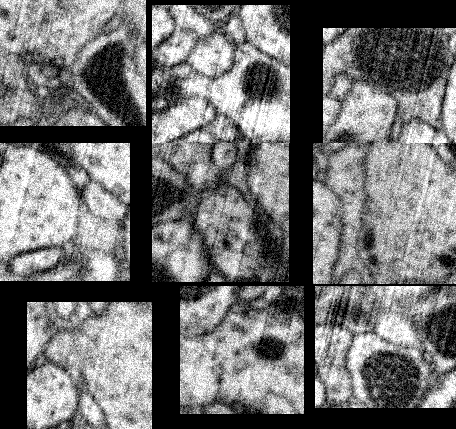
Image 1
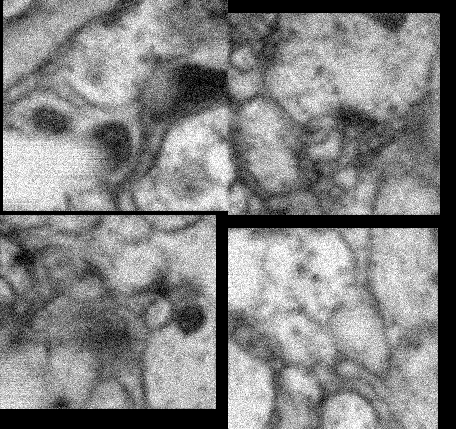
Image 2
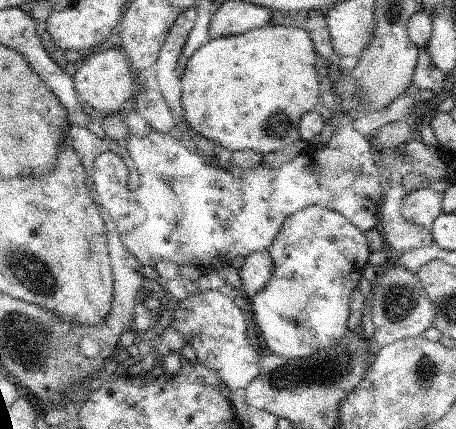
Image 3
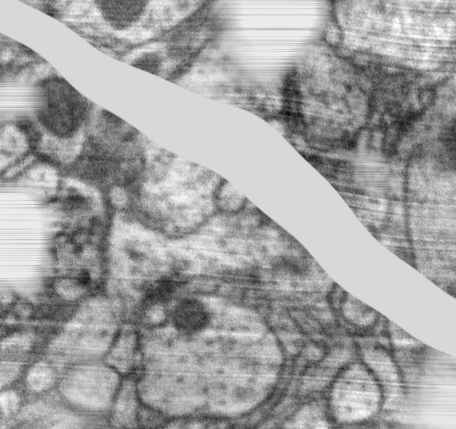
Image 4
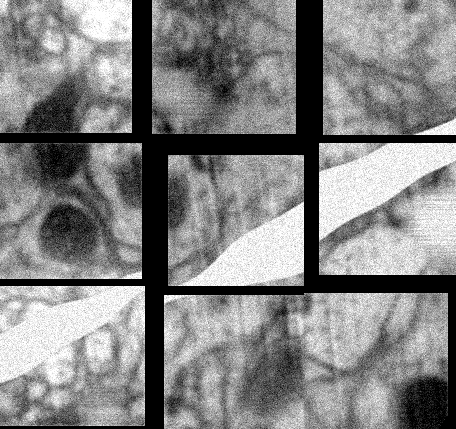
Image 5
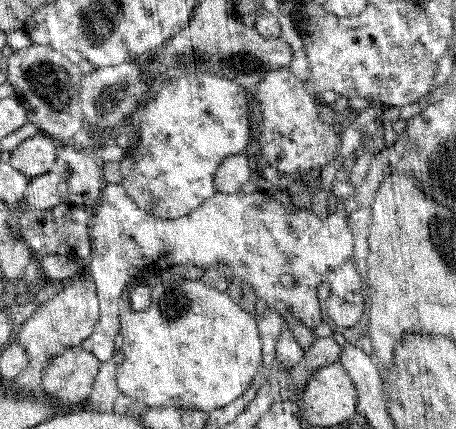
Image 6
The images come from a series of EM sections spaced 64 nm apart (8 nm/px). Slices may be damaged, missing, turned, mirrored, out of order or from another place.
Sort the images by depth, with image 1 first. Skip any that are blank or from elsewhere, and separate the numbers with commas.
1, 5, 2, 3, 6, 4

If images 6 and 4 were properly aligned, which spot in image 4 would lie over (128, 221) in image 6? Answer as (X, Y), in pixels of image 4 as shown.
(137, 241)

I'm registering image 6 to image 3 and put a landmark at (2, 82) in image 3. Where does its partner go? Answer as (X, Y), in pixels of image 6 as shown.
(425, 424)

